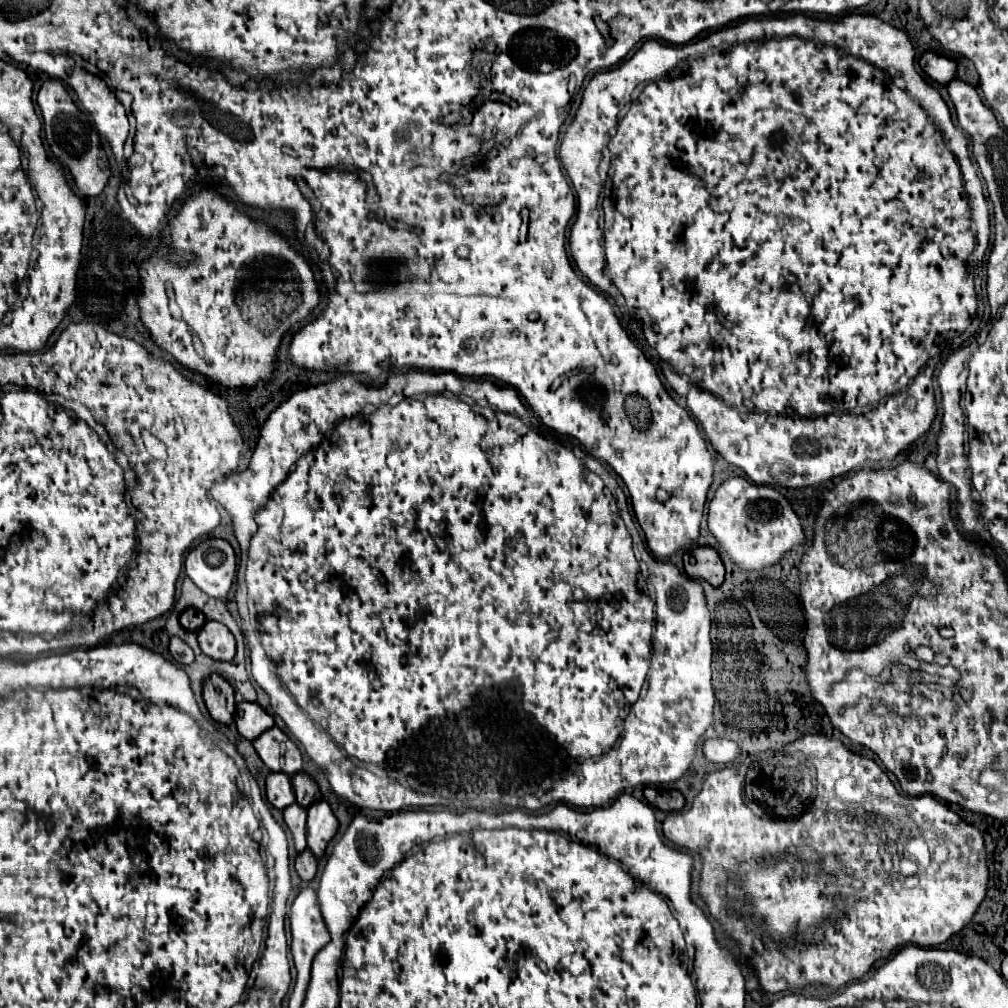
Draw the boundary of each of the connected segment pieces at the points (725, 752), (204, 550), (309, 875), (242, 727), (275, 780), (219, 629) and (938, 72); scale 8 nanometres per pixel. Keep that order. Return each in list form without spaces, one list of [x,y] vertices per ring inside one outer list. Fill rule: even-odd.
[[[710,738],[704,742],[702,752],[706,756],[706,760],[716,762],[716,764],[728,764],[734,762],[740,756],[738,744],[734,744],[732,740],[726,738]]]
[[[206,538],[186,556],[186,576],[212,598],[228,596],[234,574],[234,550],[222,538]]]
[[[306,848],[296,856],[296,872],[302,880],[312,880],[316,874],[316,856]]]
[[[246,700],[236,704],[234,722],[238,732],[248,740],[254,740],[258,734],[274,726],[274,718],[266,710],[262,710],[256,702],[246,702]]]
[[[270,772],[266,778],[266,796],[272,806],[284,810],[286,806],[294,804],[294,792],[290,784],[290,776],[282,776],[280,772]]]
[[[208,620],[198,630],[198,644],[202,652],[214,660],[232,660],[236,654],[236,640],[232,632],[214,620]]]
[[[924,52],[920,56],[920,68],[938,84],[948,84],[956,76],[956,62],[938,52]]]

